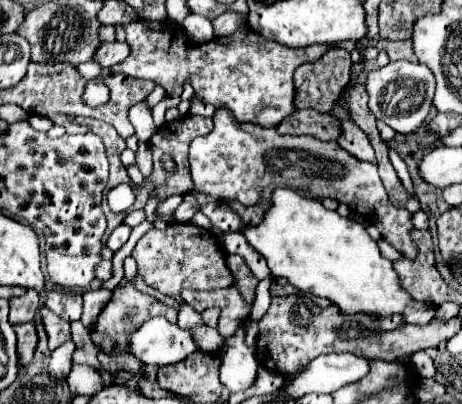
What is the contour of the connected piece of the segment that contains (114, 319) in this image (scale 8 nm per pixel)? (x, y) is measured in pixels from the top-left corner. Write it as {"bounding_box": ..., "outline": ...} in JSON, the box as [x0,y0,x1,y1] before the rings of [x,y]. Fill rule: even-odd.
{"bounding_box":[91,284,177,346],"outline":[[[125,284],[113,290],[113,298],[101,312],[97,326],[91,332],[91,340],[99,346],[105,338],[111,338],[121,346],[127,332],[135,330],[151,316],[165,316],[169,322],[177,322],[175,308],[169,308],[153,296],[139,292],[133,284]]]}

